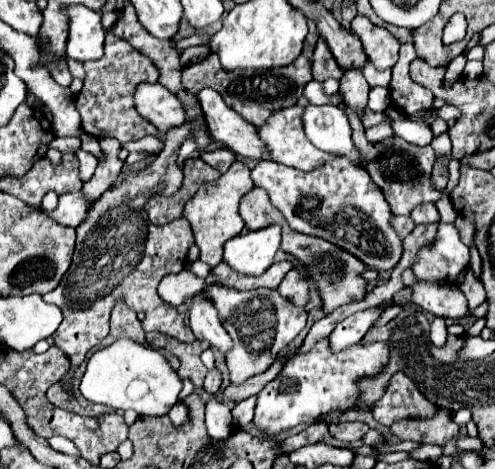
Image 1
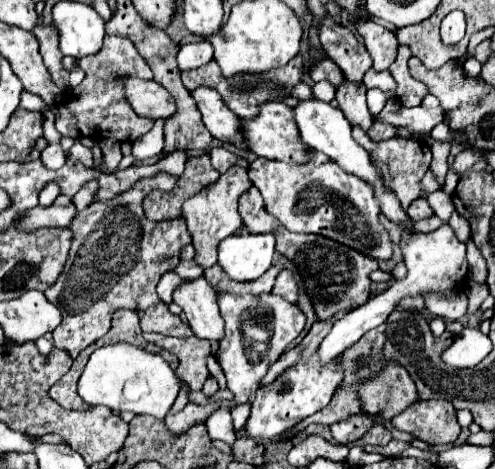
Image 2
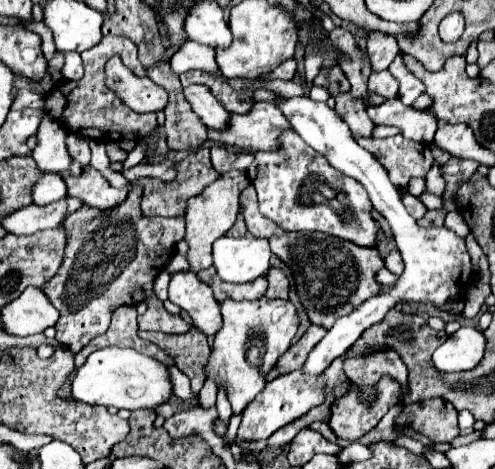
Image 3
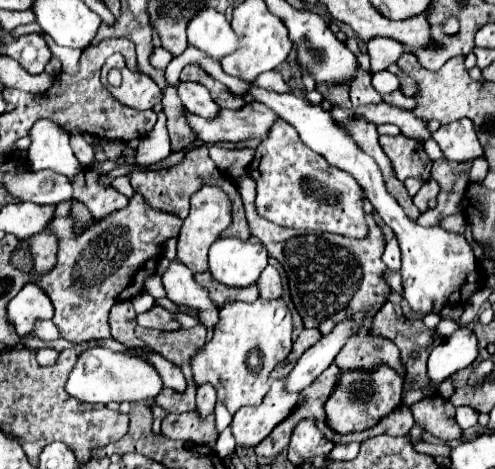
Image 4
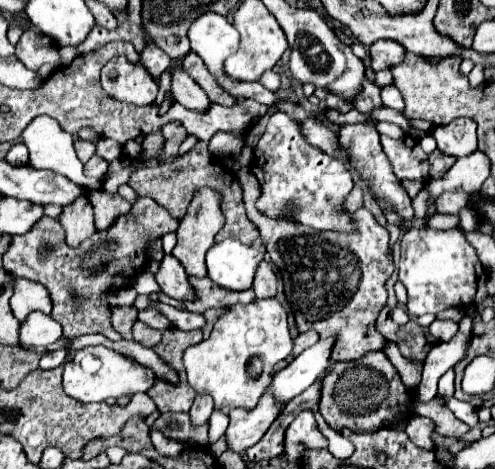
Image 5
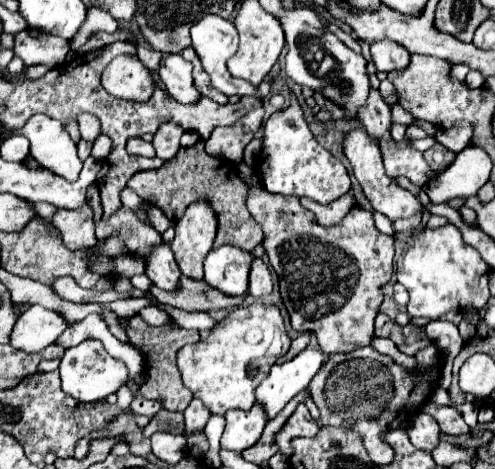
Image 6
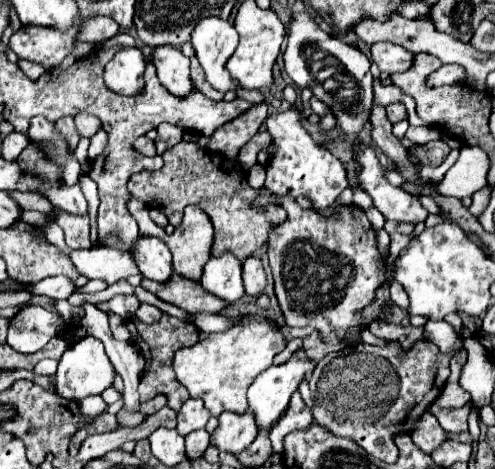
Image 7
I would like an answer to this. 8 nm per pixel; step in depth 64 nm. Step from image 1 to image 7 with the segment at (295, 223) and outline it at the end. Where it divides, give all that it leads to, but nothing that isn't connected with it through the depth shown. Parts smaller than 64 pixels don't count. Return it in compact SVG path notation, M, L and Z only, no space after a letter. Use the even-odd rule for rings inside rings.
M292 86L284 88L283 99L292 104L286 112L276 112L266 118L266 128L274 138L276 152L266 164L266 188L276 196L306 196L314 210L326 210L330 208L338 194L348 186L346 170L342 162L332 156L326 148L320 148L314 144L310 134L304 130L300 122L300 112L294 108L296 92Z

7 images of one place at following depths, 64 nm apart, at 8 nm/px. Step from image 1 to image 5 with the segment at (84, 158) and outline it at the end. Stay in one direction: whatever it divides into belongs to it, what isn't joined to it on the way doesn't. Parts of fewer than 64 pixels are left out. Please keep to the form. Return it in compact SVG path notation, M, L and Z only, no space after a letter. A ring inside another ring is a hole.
M74 136L74 148L76 148L76 154L78 154L78 158L80 158L82 162L88 162L90 156L94 154L94 150L96 150L96 146L94 146L92 142L80 140L78 136Z

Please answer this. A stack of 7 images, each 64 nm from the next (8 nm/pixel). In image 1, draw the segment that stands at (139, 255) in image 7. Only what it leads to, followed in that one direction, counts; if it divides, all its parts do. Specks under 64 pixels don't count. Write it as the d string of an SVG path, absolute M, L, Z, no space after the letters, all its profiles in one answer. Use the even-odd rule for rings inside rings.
M204 288L192 298L186 298L184 306L188 308L188 324L198 340L210 342L212 346L220 348L220 352L226 352L228 348L232 348L232 340L224 330L212 300L204 296Z

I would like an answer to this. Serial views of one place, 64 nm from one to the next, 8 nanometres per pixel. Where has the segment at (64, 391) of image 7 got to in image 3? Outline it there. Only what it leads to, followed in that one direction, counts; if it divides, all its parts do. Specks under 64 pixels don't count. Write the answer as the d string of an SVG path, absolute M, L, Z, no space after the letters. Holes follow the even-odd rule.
M108 346L94 350L86 362L76 370L72 380L72 396L74 400L86 404L102 404L114 408L150 408L154 410L158 404L166 402L172 394L172 386L168 380L168 370L156 358L144 356L134 348L118 348Z

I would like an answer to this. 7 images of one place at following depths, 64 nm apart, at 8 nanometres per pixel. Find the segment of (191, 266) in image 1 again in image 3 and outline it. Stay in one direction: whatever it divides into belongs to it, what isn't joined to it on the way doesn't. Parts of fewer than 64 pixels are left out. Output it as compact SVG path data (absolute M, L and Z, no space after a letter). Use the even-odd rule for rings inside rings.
M176 254L171 256L168 264L162 270L169 273L178 272L180 270L188 272L190 270L190 265L184 256Z

